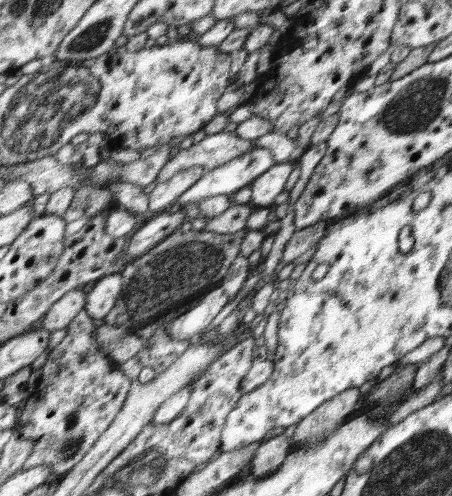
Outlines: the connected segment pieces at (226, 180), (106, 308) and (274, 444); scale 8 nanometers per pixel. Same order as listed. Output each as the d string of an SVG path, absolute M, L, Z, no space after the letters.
M254 148L234 158L232 162L211 170L179 198L178 204L183 207L187 204L202 203L210 196L218 194L233 195L244 186L250 187L257 176L275 163L274 156L268 148Z
M112 274L100 280L92 291L88 293L86 310L91 317L103 319L116 308L123 294L125 277L122 274Z
M284 434L262 442L252 459L252 476L260 478L274 473L284 462L290 447L290 440Z

